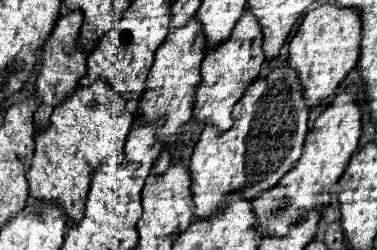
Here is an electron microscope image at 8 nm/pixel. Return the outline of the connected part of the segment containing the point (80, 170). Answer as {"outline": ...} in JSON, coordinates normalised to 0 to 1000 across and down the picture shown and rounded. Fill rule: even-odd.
{"outline":[[[255,320],[244,344],[202,352],[186,392],[143,432],[127,512],[95,536],[90,640],[69,696],[74,776],[95,800],[154,816],[180,904],[212,888],[244,696],[297,624],[329,640],[329,568],[350,488],[355,456],[340,448],[334,400],[286,352],[281,320]]]}

